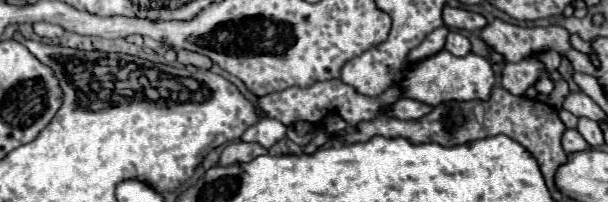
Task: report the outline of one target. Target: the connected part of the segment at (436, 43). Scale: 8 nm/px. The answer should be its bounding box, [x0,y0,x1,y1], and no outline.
[409,25,449,61]

